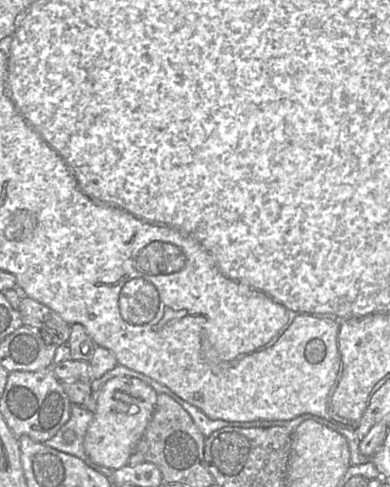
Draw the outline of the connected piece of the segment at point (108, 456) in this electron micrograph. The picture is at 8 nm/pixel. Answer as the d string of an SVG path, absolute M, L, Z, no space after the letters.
M125 376L109 379L99 390L97 407L84 437L84 450L96 464L113 471L126 465L152 419L156 391L143 381Z

